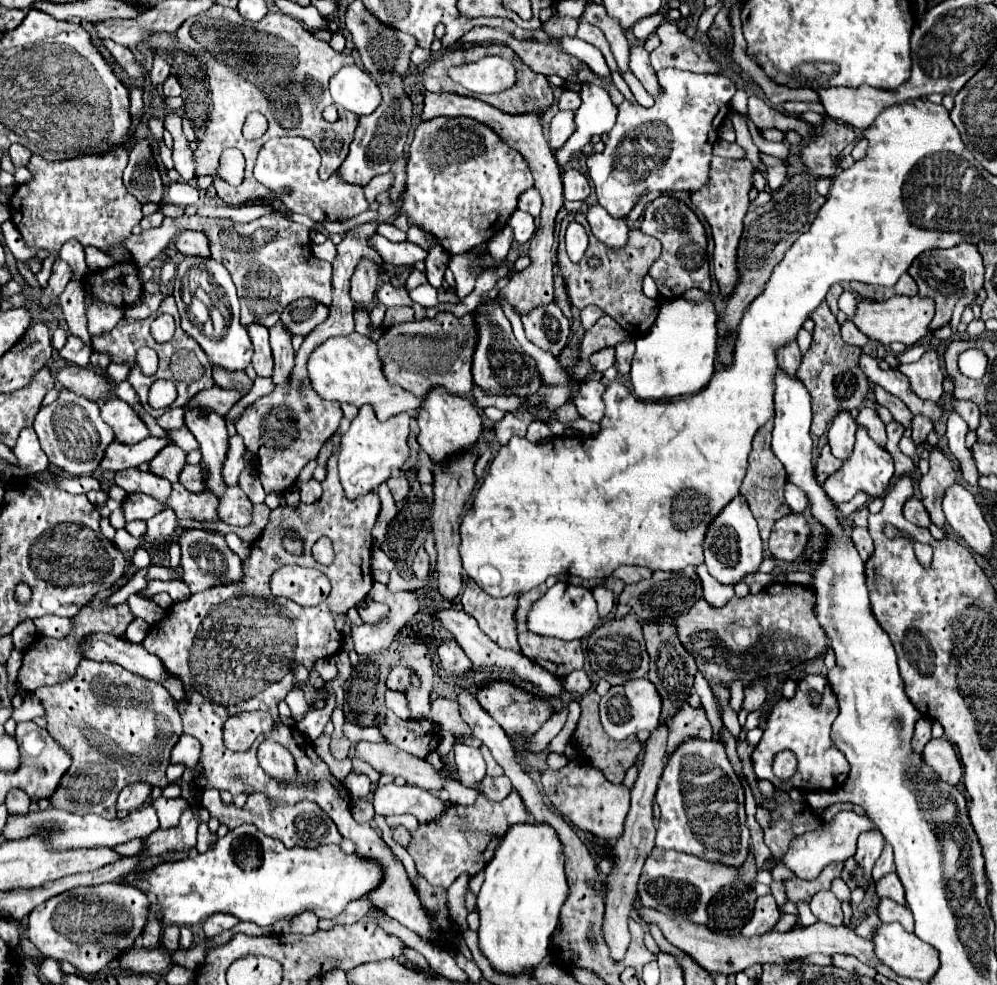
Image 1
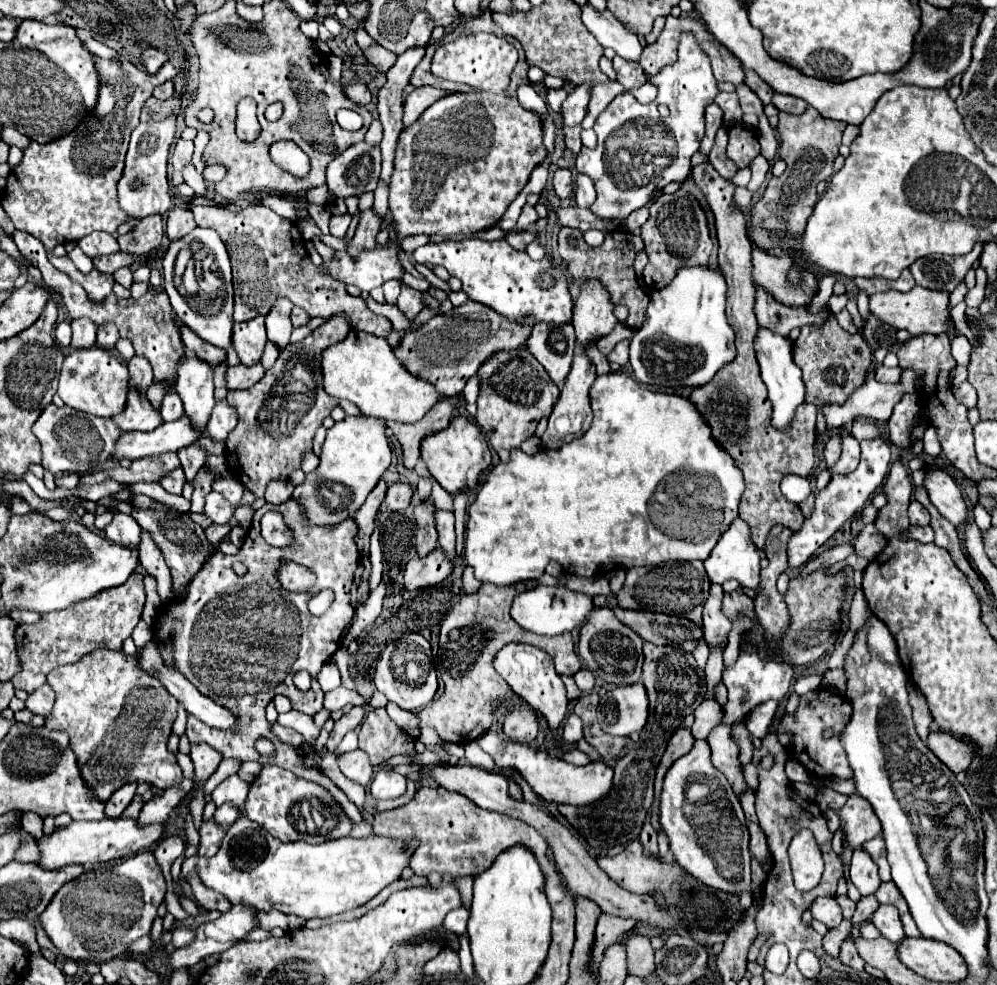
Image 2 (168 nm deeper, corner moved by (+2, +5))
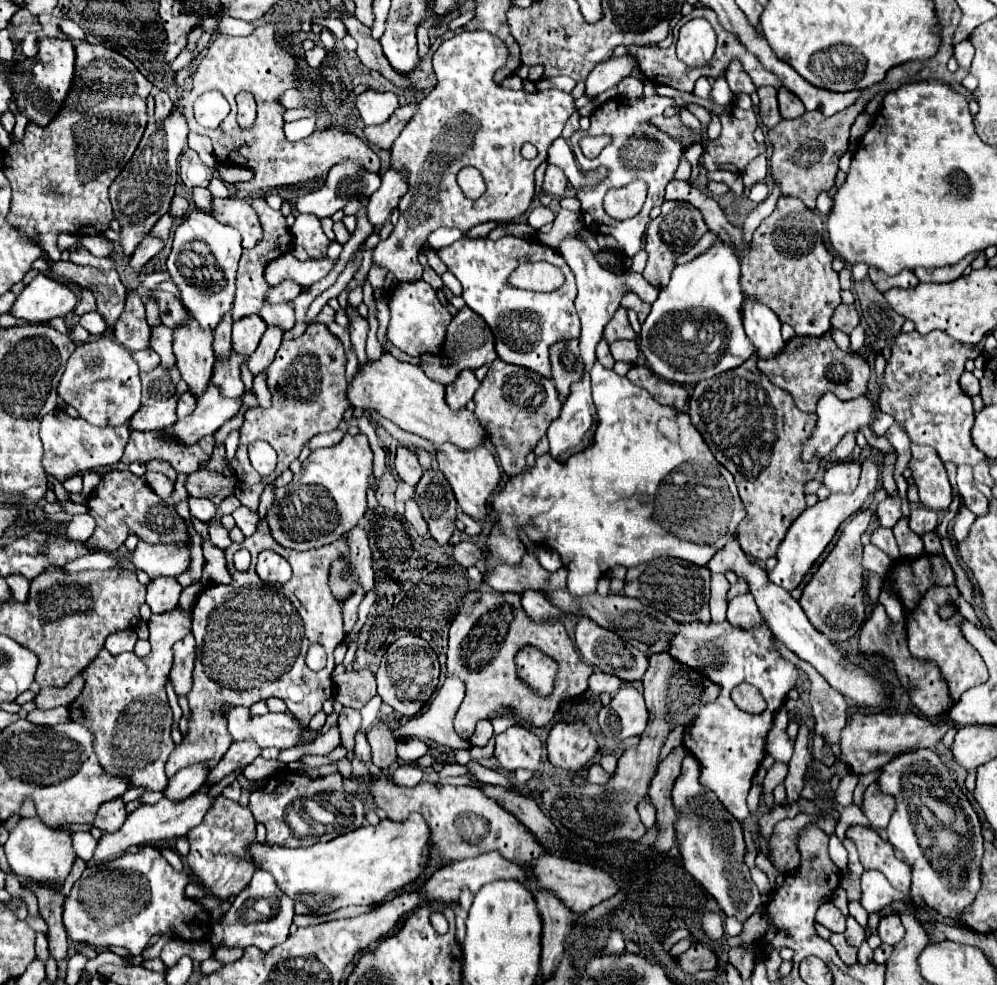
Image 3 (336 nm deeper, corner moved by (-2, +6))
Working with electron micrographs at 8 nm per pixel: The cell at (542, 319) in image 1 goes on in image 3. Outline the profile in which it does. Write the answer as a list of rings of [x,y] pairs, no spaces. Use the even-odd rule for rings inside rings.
[[[578,339],[560,341],[552,345],[550,359],[552,359],[552,375],[556,389],[562,397],[568,397],[570,385],[578,383],[578,379],[582,379],[584,375],[584,363],[578,351]]]

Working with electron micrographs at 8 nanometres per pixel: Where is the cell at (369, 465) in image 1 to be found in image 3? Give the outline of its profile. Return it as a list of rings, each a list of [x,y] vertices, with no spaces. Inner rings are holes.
[[[348,435],[334,447],[328,449],[316,449],[306,463],[302,463],[302,471],[300,477],[296,479],[298,487],[308,487],[308,501],[300,501],[298,491],[302,489],[294,489],[294,485],[282,487],[278,493],[274,493],[274,503],[266,513],[266,521],[270,527],[270,533],[274,537],[274,541],[278,541],[282,547],[286,549],[294,549],[294,551],[308,551],[308,549],[316,549],[322,545],[328,545],[340,537],[344,537],[352,527],[356,527],[356,523],[364,517],[366,513],[366,491],[368,491],[368,475],[372,473],[372,451],[368,445],[366,435]],[[314,497],[316,499],[330,499],[334,511],[314,511]]]

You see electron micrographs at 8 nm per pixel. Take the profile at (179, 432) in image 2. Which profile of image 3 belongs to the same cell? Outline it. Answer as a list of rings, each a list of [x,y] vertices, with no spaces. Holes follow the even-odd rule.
[[[210,383],[206,395],[198,399],[194,413],[178,419],[170,429],[182,443],[196,443],[204,435],[216,433],[228,419],[232,419],[242,407],[242,399],[226,399],[220,395],[218,387]]]

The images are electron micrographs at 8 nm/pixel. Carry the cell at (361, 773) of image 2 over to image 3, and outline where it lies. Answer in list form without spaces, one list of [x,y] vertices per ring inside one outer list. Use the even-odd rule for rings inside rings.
[[[358,729],[358,735],[354,737],[356,741],[356,747],[354,747],[354,753],[356,753],[356,759],[360,761],[370,761],[372,759],[372,753],[370,753],[370,745],[366,741],[366,731],[364,729]]]

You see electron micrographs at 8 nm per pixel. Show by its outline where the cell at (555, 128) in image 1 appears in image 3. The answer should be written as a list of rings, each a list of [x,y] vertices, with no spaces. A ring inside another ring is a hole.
[[[626,53],[622,57],[610,57],[606,63],[598,63],[594,71],[586,79],[586,97],[594,99],[598,93],[618,85],[624,77],[628,77],[638,67],[638,59]]]

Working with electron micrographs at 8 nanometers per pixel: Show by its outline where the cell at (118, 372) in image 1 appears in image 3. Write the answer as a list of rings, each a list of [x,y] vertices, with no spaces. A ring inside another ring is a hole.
[[[136,293],[128,295],[126,307],[114,327],[114,335],[118,343],[122,343],[130,351],[140,351],[148,347],[150,327],[144,317],[144,305]]]

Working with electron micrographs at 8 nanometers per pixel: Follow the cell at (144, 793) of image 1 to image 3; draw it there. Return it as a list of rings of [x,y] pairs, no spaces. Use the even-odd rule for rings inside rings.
[[[114,799],[110,803],[104,803],[98,809],[98,815],[92,823],[92,827],[100,829],[100,831],[118,831],[118,827],[122,827],[122,823],[126,821],[126,809],[122,799]]]

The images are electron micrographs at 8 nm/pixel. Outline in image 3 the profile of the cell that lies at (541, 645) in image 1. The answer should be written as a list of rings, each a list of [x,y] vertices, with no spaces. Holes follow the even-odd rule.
[[[484,583],[480,589],[466,595],[460,613],[450,625],[446,665],[450,675],[466,683],[466,697],[454,717],[454,729],[462,739],[472,737],[480,719],[488,719],[508,705],[514,707],[516,715],[528,717],[530,725],[546,727],[566,701],[580,697],[588,689],[588,677],[594,673],[576,653],[562,623],[534,623],[534,619],[522,611],[518,593],[500,593]],[[522,647],[538,647],[538,651],[550,655],[558,663],[556,685],[548,697],[536,695],[518,679],[514,655]]]

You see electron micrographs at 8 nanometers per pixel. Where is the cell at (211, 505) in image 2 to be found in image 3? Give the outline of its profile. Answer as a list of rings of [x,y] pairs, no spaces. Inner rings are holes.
[[[190,497],[188,499],[188,509],[190,509],[190,515],[196,517],[198,521],[206,521],[206,519],[212,519],[216,515],[216,505],[208,499]]]

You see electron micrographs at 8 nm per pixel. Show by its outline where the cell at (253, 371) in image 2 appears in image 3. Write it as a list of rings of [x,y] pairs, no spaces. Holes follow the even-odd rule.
[[[268,325],[268,329],[264,331],[262,335],[262,341],[256,349],[254,355],[248,357],[248,369],[256,375],[264,369],[270,367],[270,363],[274,361],[274,355],[282,343],[282,335],[284,335],[284,329],[282,327],[276,327],[276,325]]]

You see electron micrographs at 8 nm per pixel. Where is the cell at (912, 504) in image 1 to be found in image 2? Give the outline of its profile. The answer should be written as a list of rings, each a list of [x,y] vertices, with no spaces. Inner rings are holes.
[[[918,500],[910,502],[908,518],[910,518],[912,526],[928,526],[930,524],[930,514],[928,514],[928,510]]]

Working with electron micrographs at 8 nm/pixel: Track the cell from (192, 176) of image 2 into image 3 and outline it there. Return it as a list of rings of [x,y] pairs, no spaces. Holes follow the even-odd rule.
[[[214,199],[214,217],[220,223],[232,225],[240,231],[244,249],[256,247],[262,239],[262,223],[258,213],[244,199]]]

